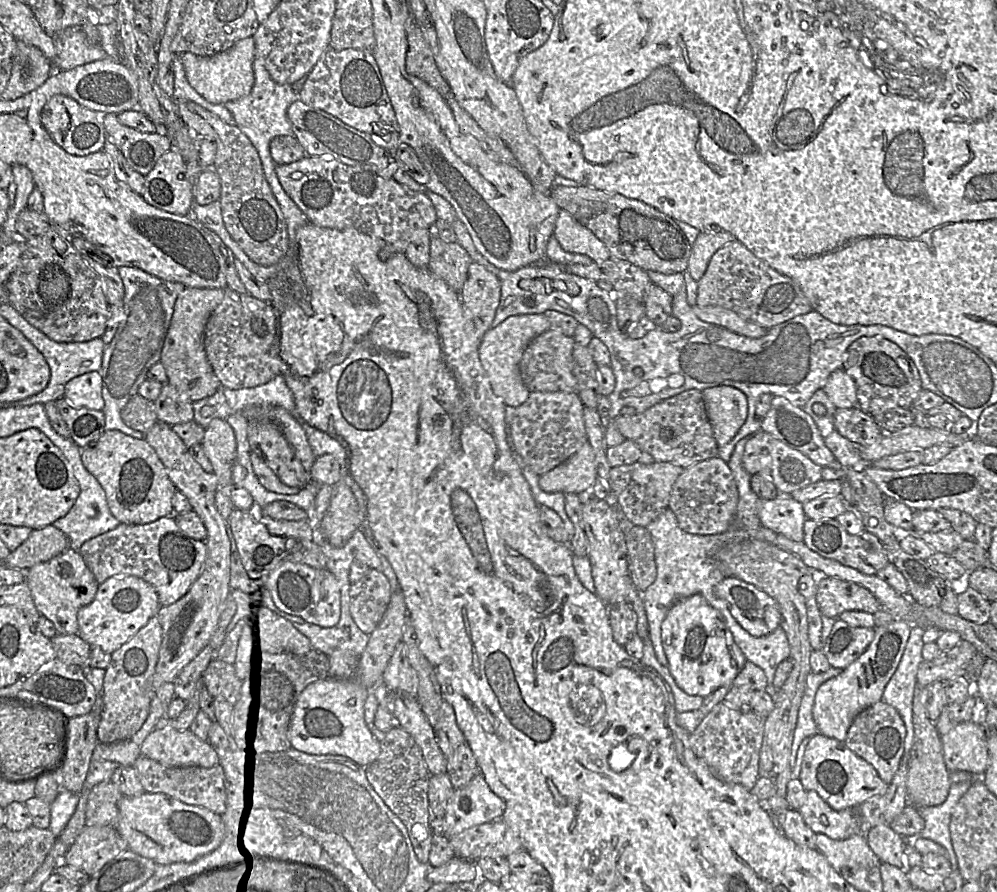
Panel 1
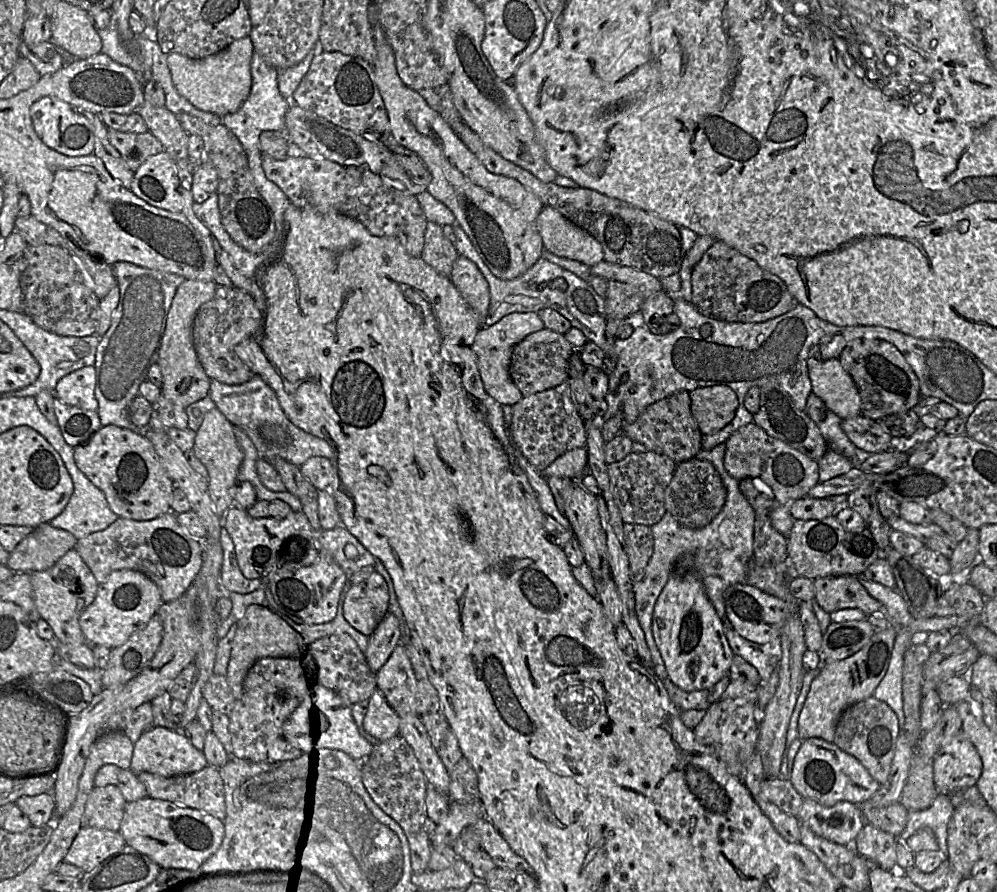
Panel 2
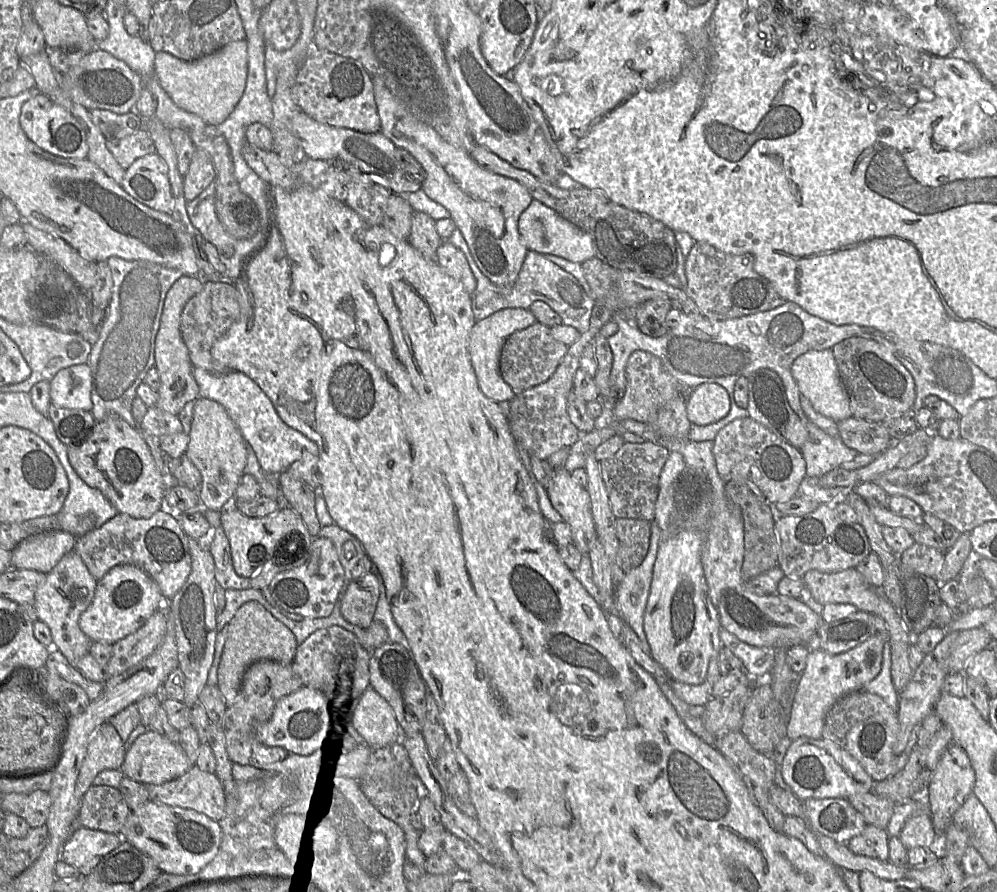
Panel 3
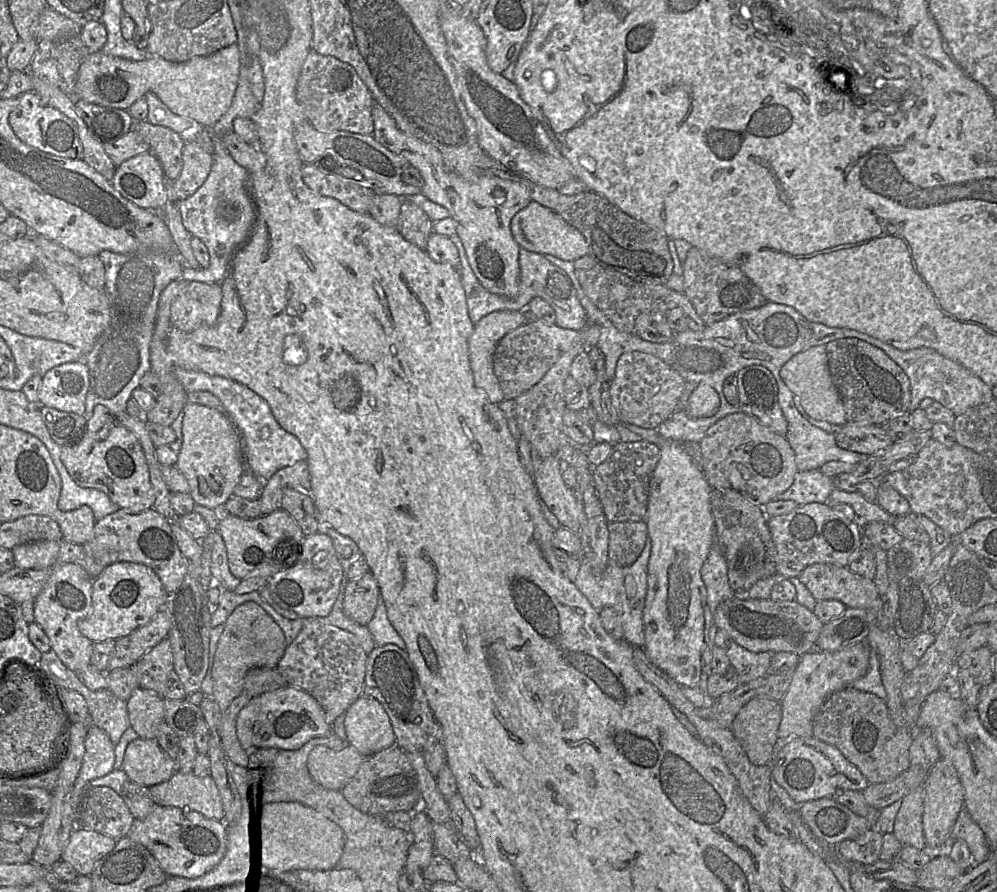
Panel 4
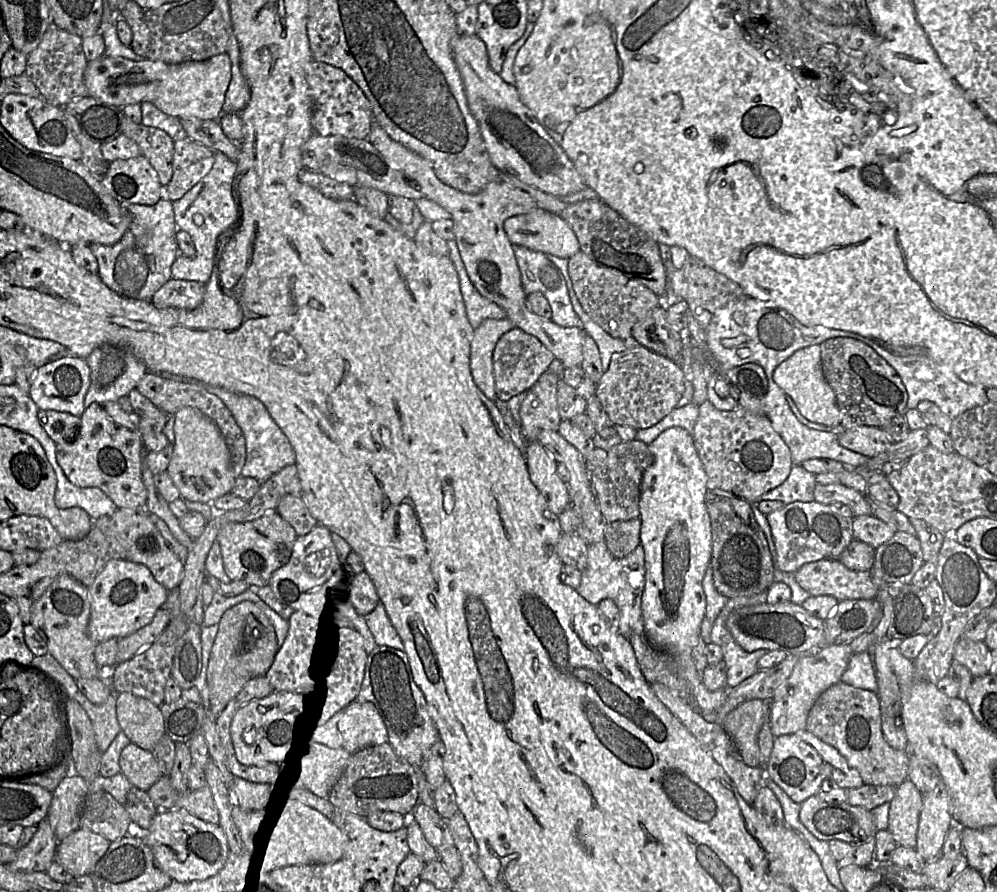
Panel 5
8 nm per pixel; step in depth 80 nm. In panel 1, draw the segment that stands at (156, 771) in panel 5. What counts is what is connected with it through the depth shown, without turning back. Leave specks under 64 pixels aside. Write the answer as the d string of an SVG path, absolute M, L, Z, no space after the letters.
M171 727L152 730L140 745L140 754L166 767L210 768L218 764L218 756L208 741L200 740L189 730L177 731Z

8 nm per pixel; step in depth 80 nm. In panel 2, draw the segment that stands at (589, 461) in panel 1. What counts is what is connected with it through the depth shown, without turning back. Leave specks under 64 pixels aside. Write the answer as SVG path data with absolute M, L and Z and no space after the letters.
M575 448L556 458L542 474L545 478L556 476L579 480L587 471L587 462L587 448Z

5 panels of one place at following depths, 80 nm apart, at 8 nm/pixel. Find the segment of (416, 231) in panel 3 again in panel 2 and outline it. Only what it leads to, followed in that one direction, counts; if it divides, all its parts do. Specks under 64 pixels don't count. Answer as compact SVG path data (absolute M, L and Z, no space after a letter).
M428 221L425 228L422 260L443 276L449 277L459 257L453 242L442 234L442 226Z

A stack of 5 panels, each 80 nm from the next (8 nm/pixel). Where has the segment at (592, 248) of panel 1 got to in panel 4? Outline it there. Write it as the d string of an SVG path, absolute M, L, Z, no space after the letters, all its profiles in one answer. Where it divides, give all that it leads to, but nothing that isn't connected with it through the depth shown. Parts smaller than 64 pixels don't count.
M533 200L514 215L510 229L519 246L531 252L552 255L565 261L575 261L589 254L588 243L581 232L560 215Z

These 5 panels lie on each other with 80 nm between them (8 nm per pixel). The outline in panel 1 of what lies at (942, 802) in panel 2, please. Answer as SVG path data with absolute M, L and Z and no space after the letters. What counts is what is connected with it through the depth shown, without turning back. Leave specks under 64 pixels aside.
M977 777L974 781L953 784L950 788L947 799L940 805L916 808L918 814L925 822L924 829L918 834L918 836L920 838L930 839L943 846L947 851L947 858L951 863L953 870L958 870L958 864L950 836L949 826L951 816L960 798L970 786L980 778L981 777Z

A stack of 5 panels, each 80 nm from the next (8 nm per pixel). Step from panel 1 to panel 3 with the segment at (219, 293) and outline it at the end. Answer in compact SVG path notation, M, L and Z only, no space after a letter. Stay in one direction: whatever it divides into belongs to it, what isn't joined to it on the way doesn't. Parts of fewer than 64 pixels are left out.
M184 275L174 282L166 294L159 329L155 338L154 367L157 369L160 378L158 399L155 405L173 415L178 415L188 402L199 398L199 386L193 377L193 364L190 360L188 348L182 339L180 321L186 303L202 290L205 281L208 280Z

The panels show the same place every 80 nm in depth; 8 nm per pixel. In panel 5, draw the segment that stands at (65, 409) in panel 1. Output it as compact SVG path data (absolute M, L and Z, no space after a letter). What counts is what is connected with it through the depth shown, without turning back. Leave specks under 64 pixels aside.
M39 409L37 417L55 443L74 441L80 429L80 417L67 412Z

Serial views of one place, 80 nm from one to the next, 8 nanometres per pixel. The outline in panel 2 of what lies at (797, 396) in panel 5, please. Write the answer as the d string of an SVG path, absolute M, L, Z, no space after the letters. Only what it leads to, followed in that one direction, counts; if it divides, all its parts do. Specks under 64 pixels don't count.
M838 359L807 361L812 393L842 420L860 414L861 400L851 376Z

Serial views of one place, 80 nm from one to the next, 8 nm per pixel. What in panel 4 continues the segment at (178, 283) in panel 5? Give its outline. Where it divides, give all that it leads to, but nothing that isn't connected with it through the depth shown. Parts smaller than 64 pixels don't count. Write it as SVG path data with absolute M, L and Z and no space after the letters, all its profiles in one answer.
M189 282L171 304L172 327L187 333L214 325L222 301L220 283Z

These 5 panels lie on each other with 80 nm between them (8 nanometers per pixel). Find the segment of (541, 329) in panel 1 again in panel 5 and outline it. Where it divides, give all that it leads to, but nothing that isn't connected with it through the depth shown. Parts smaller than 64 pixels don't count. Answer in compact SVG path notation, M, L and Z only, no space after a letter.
M485 319L474 335L470 347L470 369L476 386L490 400L497 400L493 373L493 351L500 337L515 325L508 319Z

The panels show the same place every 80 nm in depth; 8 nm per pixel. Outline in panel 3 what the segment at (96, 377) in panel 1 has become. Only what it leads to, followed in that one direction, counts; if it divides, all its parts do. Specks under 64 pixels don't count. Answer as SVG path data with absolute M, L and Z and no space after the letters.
M85 364L59 370L49 381L51 404L67 409L91 411L91 370Z

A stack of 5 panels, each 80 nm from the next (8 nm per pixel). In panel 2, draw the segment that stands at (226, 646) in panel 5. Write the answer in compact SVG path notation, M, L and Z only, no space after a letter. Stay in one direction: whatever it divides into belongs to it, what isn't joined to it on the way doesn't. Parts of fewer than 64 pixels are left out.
M252 604L236 622L231 654L225 677L235 699L242 695L242 683L251 666L261 658L295 658L304 655L305 639L288 623L267 608Z

